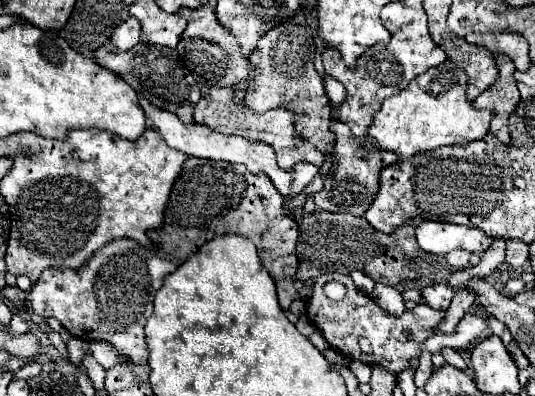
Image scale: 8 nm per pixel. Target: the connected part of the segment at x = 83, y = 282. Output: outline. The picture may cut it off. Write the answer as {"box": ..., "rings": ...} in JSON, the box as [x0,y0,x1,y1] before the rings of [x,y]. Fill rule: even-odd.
{"box":[28,237,176,363],"rings":[[[126,237],[114,239],[100,247],[80,269],[70,269],[62,265],[52,265],[42,271],[42,277],[32,285],[28,293],[28,301],[32,311],[38,317],[56,317],[62,327],[66,327],[74,337],[84,341],[102,339],[116,345],[132,363],[146,363],[148,349],[144,341],[144,325],[146,319],[152,315],[152,299],[162,285],[162,277],[176,271],[176,265],[170,259],[158,257],[154,251],[146,249],[144,245],[130,241]]]}

